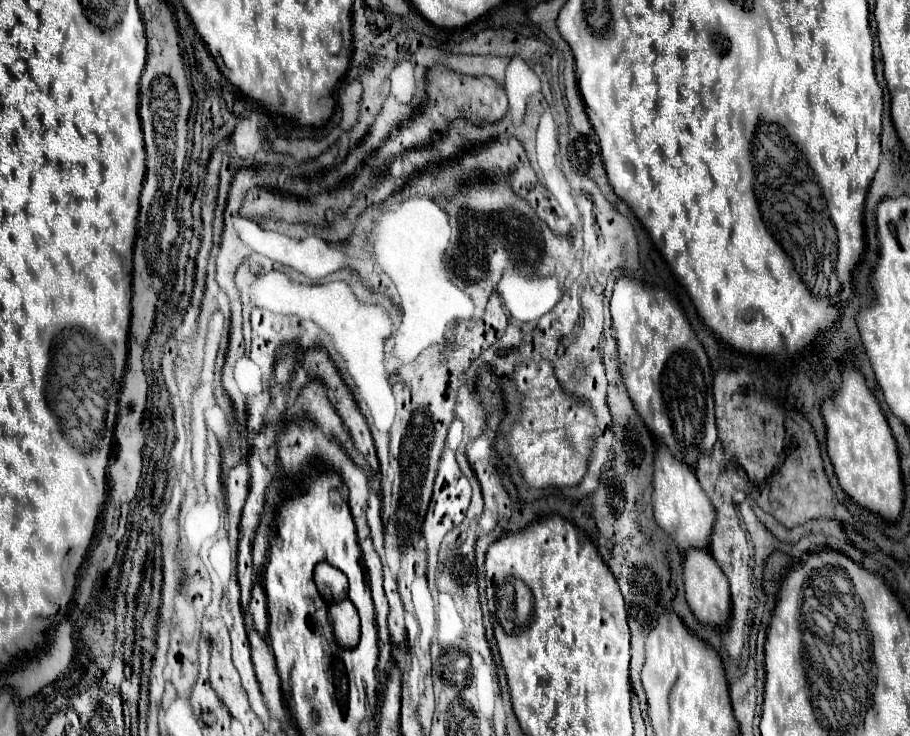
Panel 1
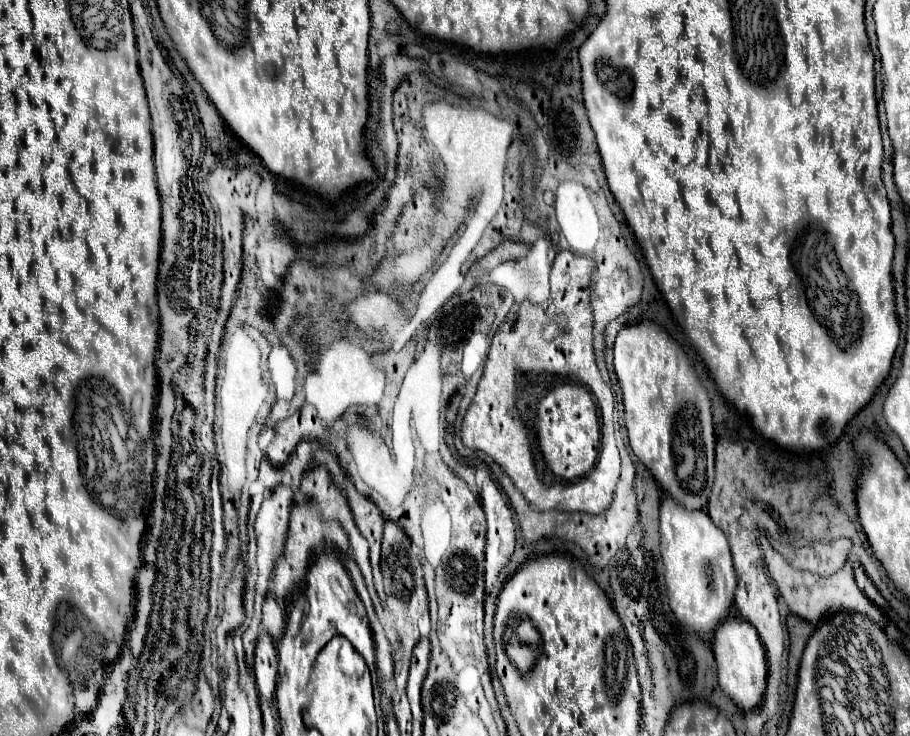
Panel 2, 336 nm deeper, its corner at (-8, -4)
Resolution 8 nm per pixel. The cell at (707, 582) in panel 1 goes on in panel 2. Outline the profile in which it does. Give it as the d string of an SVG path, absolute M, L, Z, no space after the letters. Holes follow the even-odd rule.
M729 616L715 628L711 646L715 654L717 672L719 672L719 686L723 688L723 692L741 710L753 710L755 706L759 706L759 702L763 700L763 690L767 680L767 662L765 662L765 650L755 626L741 616Z

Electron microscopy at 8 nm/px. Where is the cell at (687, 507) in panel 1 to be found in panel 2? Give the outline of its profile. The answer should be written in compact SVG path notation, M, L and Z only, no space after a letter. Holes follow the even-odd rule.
M665 496L661 502L661 556L665 564L665 584L667 584L667 596L673 614L677 620L697 632L699 636L711 634L715 626L729 614L729 608L733 604L733 592L735 592L735 570L731 560L731 550L725 534L713 524L707 512L703 510L687 510L681 506L675 498Z

